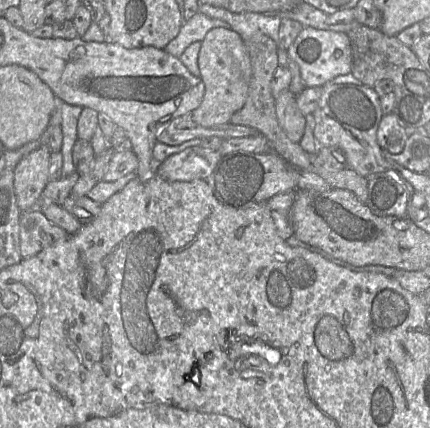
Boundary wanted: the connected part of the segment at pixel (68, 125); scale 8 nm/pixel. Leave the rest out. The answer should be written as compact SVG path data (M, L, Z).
M63 102L61 105L61 131L62 131L62 147L60 152L63 157L61 168L61 176L67 176L76 171L73 164L72 150L76 142L76 120L81 112L79 105L73 105Z

